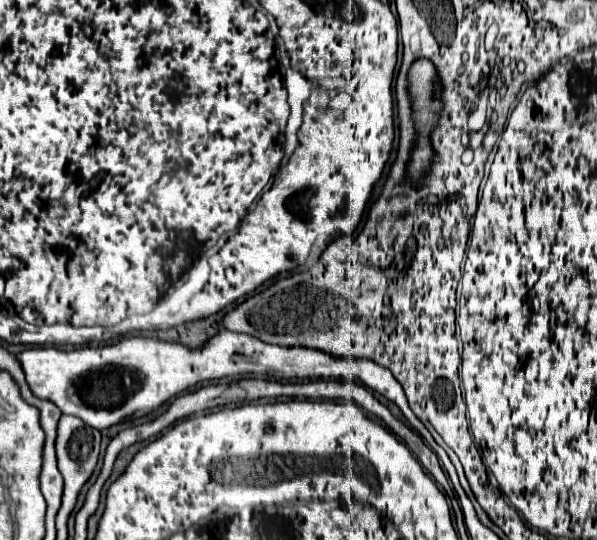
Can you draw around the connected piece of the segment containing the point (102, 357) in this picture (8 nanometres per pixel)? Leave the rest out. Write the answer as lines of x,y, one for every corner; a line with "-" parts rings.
224,330
220,334
216,334
214,338
210,338
206,342
204,348
200,350
190,350
186,346
182,346
180,342
162,342
156,338
124,338
112,346
98,346
98,348
78,348
78,350
56,350
56,348
30,348
20,352
18,362
24,370
26,382
32,390
32,394
36,398
54,402
62,414
72,414
82,418
88,426
96,428
96,430
104,430
112,424
118,424
122,420
128,418
140,418
148,412
152,412
154,408
158,408
162,402
166,402
168,398
180,394
182,390
202,382
202,380
212,380
212,378
226,378
226,376
238,376
238,374
260,374
260,376
272,376
272,378
346,378
346,380
360,380
364,386
380,392
382,396
386,396
388,400
396,402
398,408
404,412
406,420
410,422
410,426
426,440
426,442
434,442
434,438
430,436
430,432
426,430
426,426
414,416
414,412
408,406
408,400
404,396
404,390
400,386
400,382
392,376
392,372
368,358
336,358
332,354
326,354
322,350
312,350
312,348
304,348
304,346
278,346
278,344
266,344
250,334
242,334
242,332
230,332

